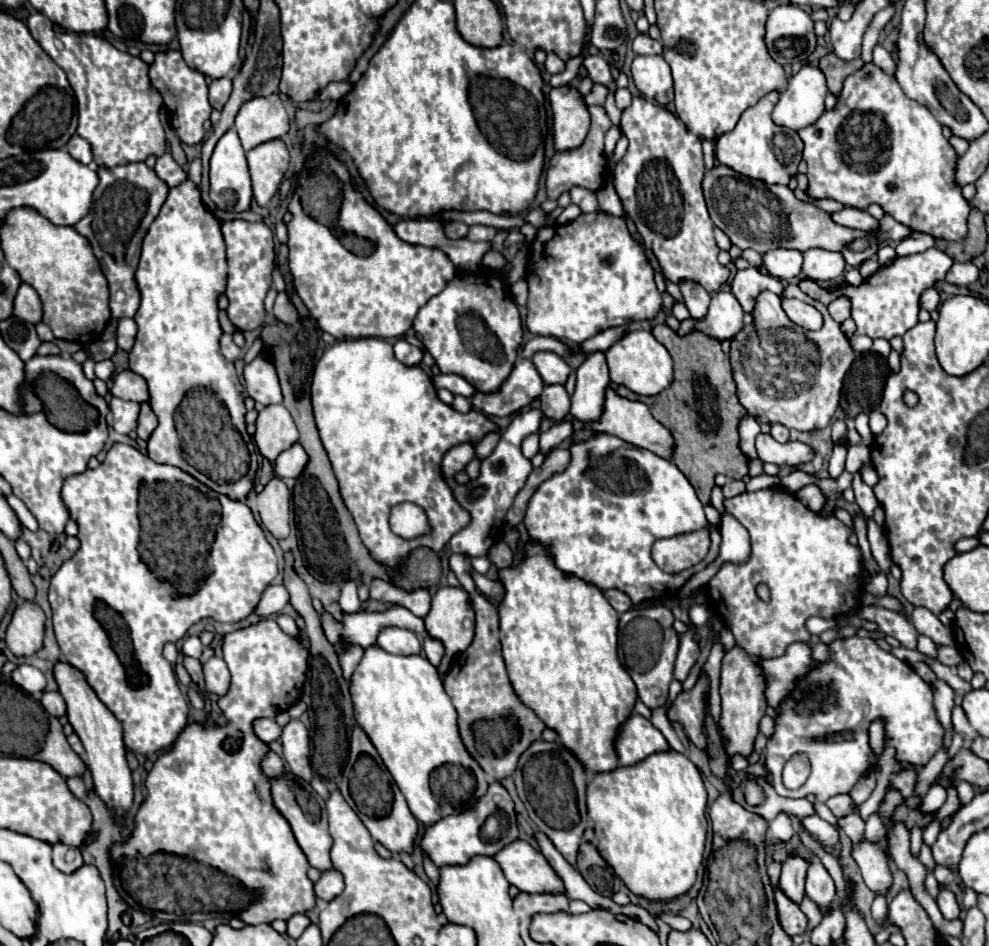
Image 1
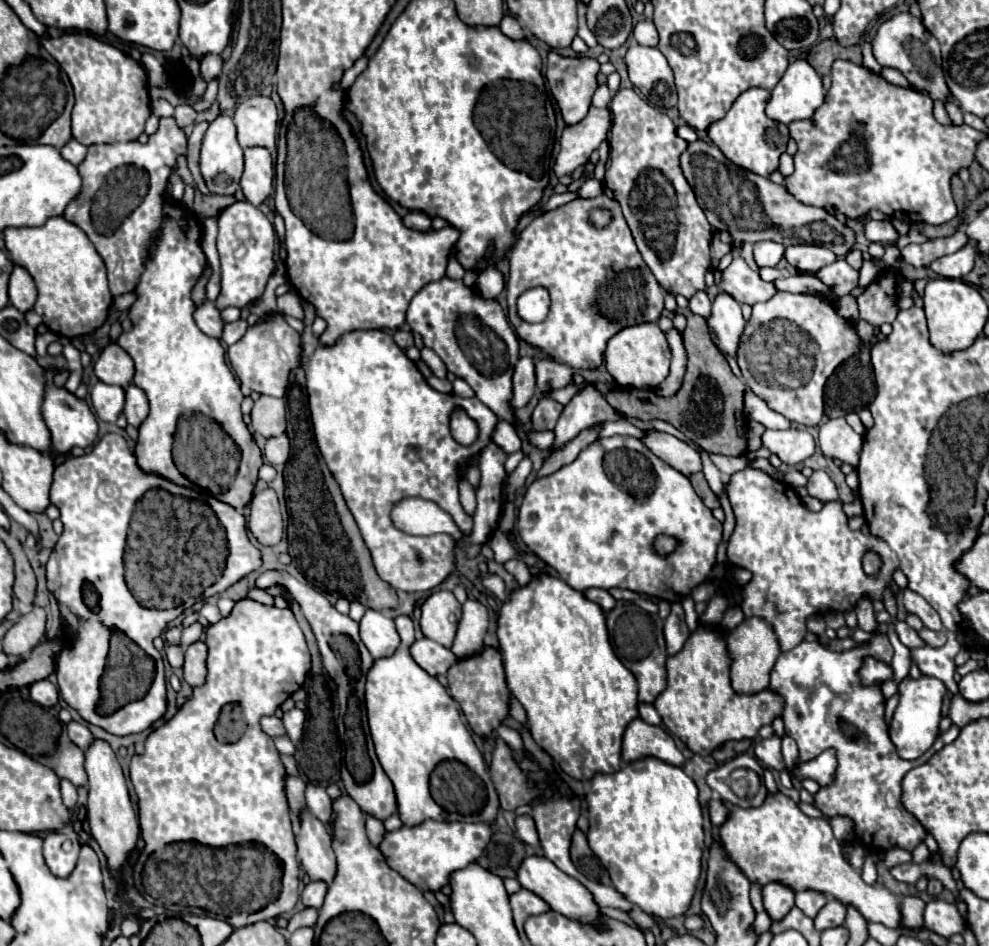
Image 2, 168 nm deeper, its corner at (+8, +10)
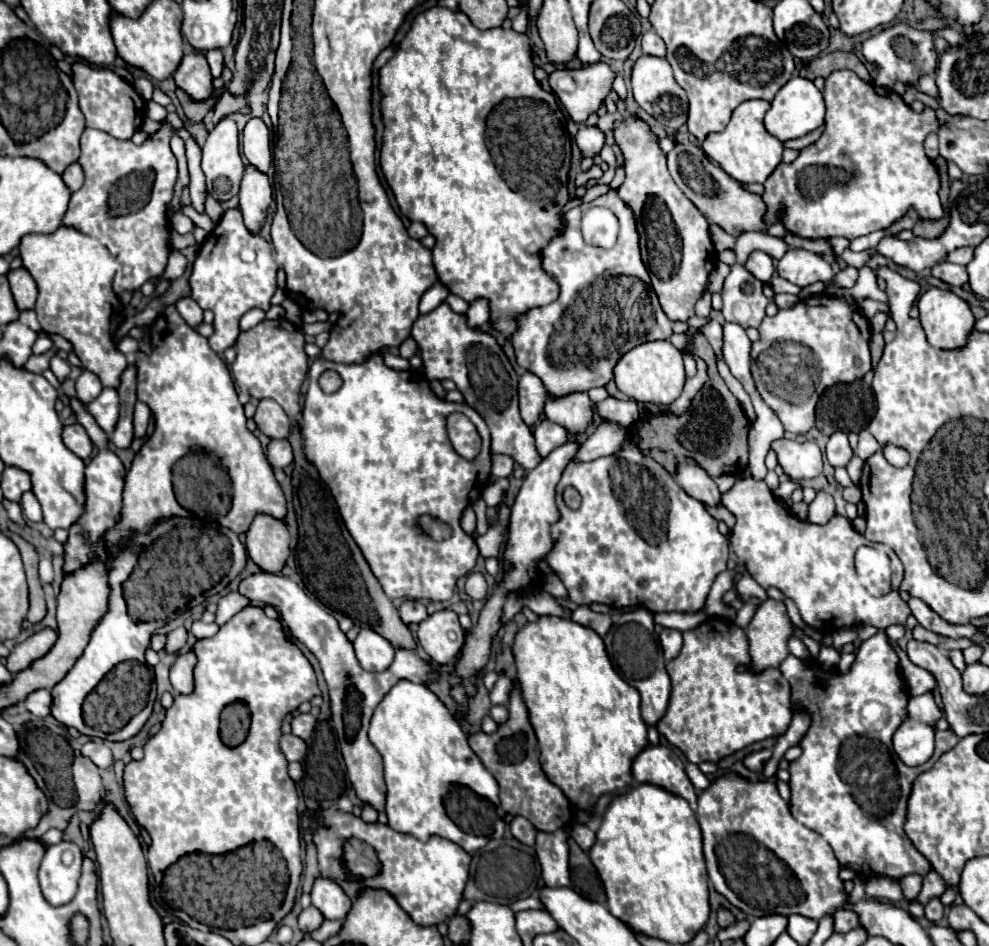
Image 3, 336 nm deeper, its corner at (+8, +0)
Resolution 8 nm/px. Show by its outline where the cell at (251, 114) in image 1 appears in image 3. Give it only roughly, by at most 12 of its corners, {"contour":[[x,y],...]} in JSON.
{"contour":[[262,118],[242,130],[242,152],[262,172],[272,164],[270,130]]}

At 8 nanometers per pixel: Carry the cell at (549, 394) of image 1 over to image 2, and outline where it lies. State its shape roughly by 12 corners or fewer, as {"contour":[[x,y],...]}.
{"contour":[[542,398],[532,414],[534,430],[554,430],[564,406]]}

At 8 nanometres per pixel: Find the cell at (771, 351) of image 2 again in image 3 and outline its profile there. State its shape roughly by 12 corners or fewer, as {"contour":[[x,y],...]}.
{"contour":[[818,294],[766,316],[752,378],[786,432],[870,368],[860,310]]}

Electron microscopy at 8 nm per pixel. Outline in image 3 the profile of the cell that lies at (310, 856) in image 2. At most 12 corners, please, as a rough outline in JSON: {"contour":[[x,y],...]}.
{"contour":[[332,878],[314,880],[310,896],[328,920],[342,920],[352,902]]}

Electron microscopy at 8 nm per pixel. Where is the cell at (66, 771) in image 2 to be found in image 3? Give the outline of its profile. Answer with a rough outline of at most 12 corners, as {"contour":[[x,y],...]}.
{"contour":[[76,754],[76,810],[94,810],[104,790],[96,764]]}

